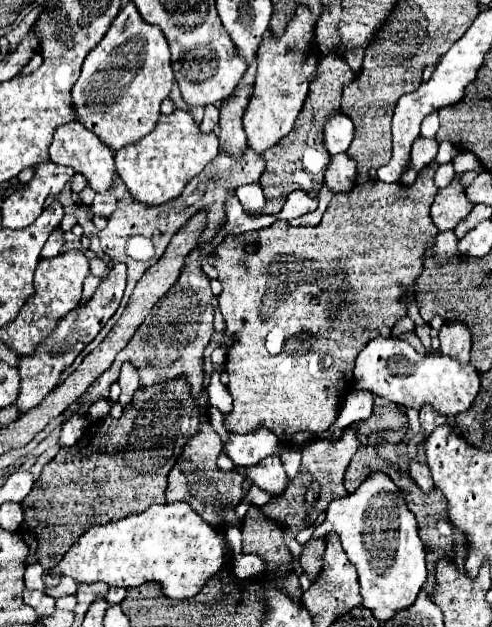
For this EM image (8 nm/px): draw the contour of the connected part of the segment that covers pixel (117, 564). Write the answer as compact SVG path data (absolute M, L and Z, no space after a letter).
M169 503L169 505L151 505L147 511L123 517L115 523L93 525L89 531L69 549L69 553L61 559L57 567L53 567L53 575L69 575L75 581L103 581L109 587L139 587L147 581L159 583L163 595L175 601L185 601L195 597L201 587L223 571L229 565L227 541L221 531L209 527L187 503Z

